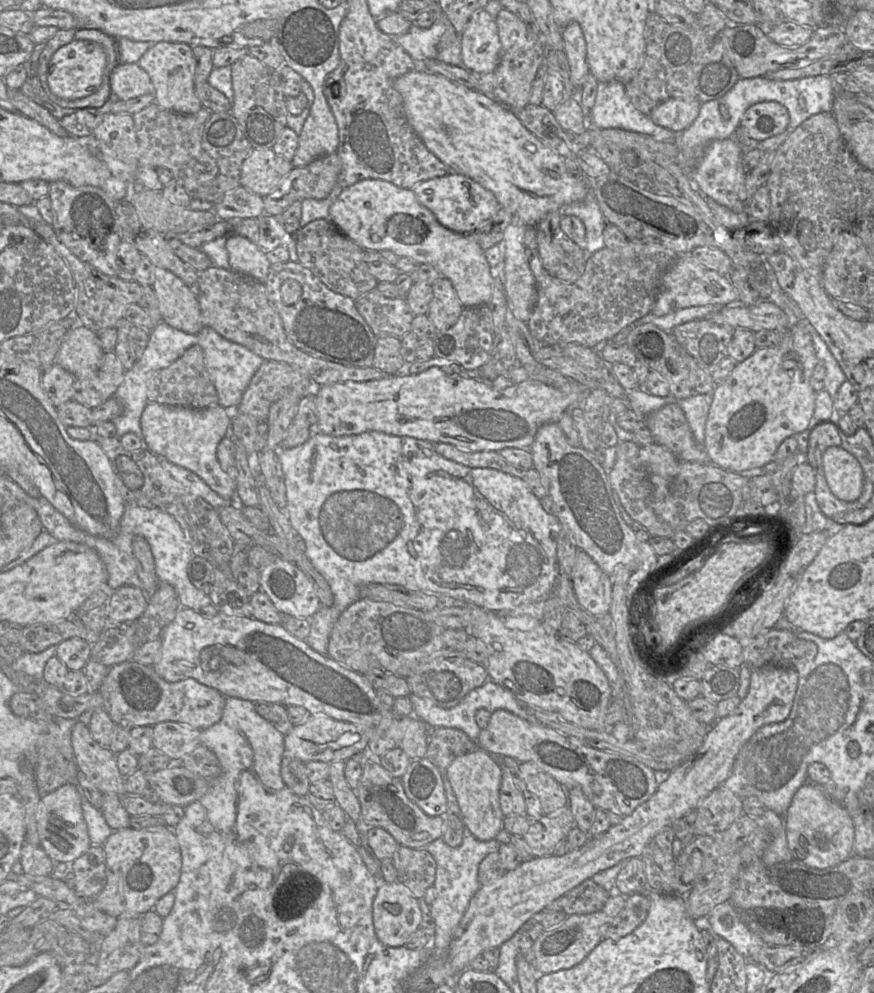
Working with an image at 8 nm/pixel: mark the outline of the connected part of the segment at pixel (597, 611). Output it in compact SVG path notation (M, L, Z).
M577 550L571 580L579 604L591 615L599 617L609 613L611 578L583 550Z

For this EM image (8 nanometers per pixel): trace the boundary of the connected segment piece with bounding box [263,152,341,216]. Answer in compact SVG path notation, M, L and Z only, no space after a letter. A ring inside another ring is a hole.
M336 152L320 157L304 167L294 167L279 186L263 198L264 214L280 216L295 201L306 198L325 199L337 184L340 171L341 161Z

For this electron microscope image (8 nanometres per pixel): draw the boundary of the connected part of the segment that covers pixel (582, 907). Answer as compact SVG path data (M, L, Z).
M592 879L583 881L550 903L543 912L563 912L569 915L592 914L602 910L610 894Z

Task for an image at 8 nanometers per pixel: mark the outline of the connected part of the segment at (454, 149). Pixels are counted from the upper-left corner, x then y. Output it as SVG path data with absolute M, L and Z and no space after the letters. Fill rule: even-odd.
M412 70L394 81L401 94L404 112L409 125L425 146L450 170L465 175L491 191L501 208L510 211L512 223L506 228L498 244L502 252L502 284L508 309L514 316L527 322L537 299L537 282L530 269L523 236L526 227L535 226L549 212L563 205L583 200L589 190L588 178L572 174L563 158L532 134L518 119L515 112L493 98L475 89L455 83L442 75Z

